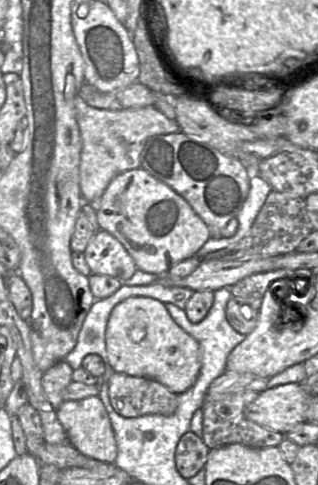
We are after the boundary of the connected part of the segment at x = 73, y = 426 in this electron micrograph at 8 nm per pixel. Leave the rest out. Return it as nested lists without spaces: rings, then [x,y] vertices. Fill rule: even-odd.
[[[90,396],[82,400],[64,401],[56,410],[58,420],[62,424],[71,444],[81,454],[104,462],[114,463],[117,457],[117,444],[108,413],[98,396]]]

